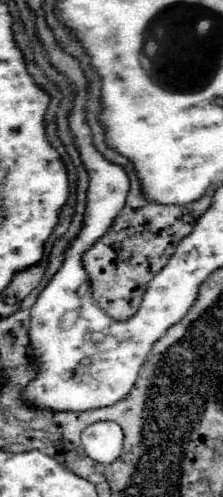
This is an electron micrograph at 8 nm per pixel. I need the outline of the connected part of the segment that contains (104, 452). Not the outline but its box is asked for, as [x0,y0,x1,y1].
[85,421,123,463]

